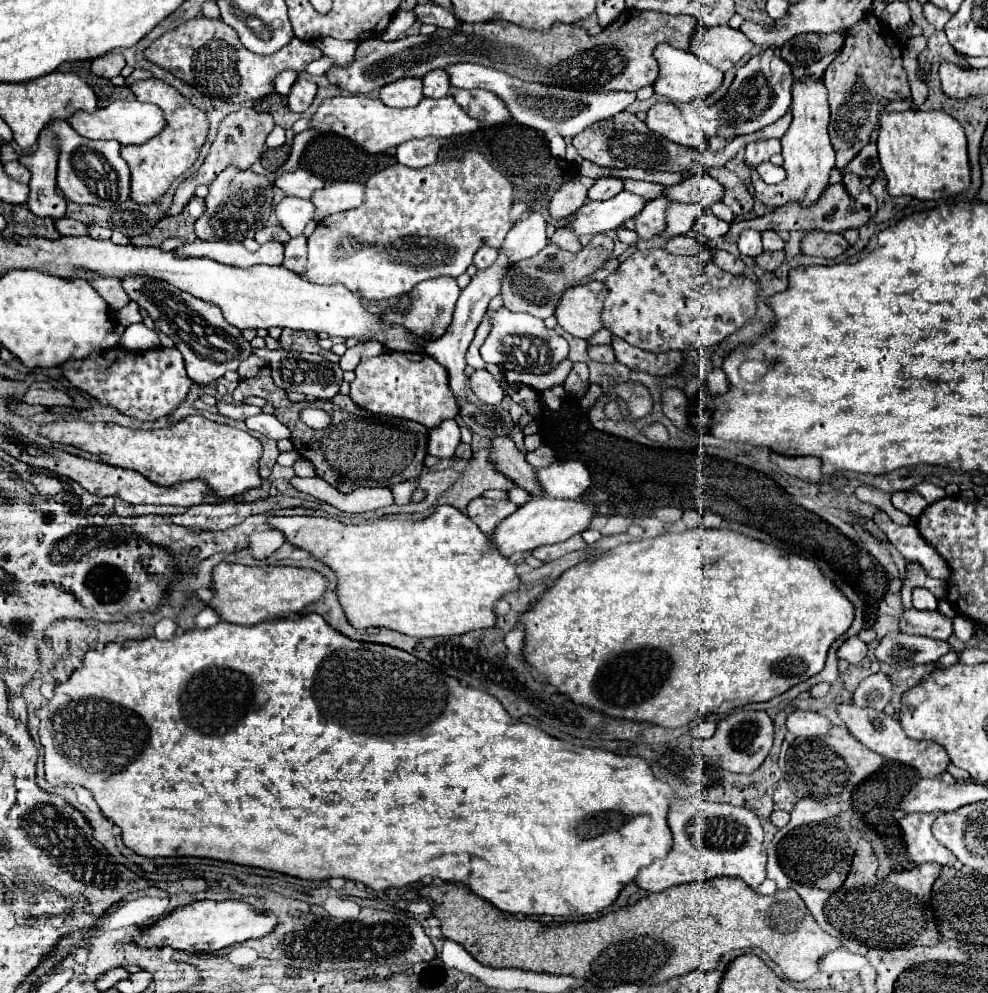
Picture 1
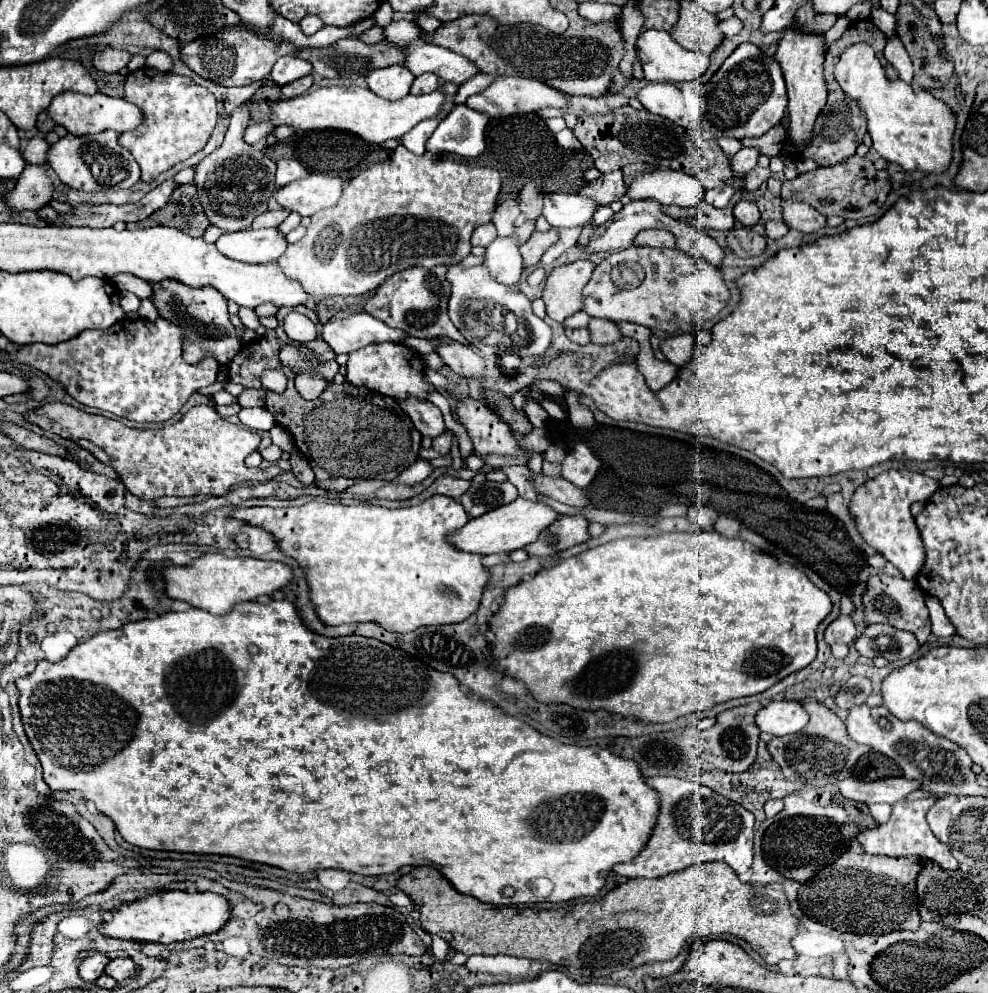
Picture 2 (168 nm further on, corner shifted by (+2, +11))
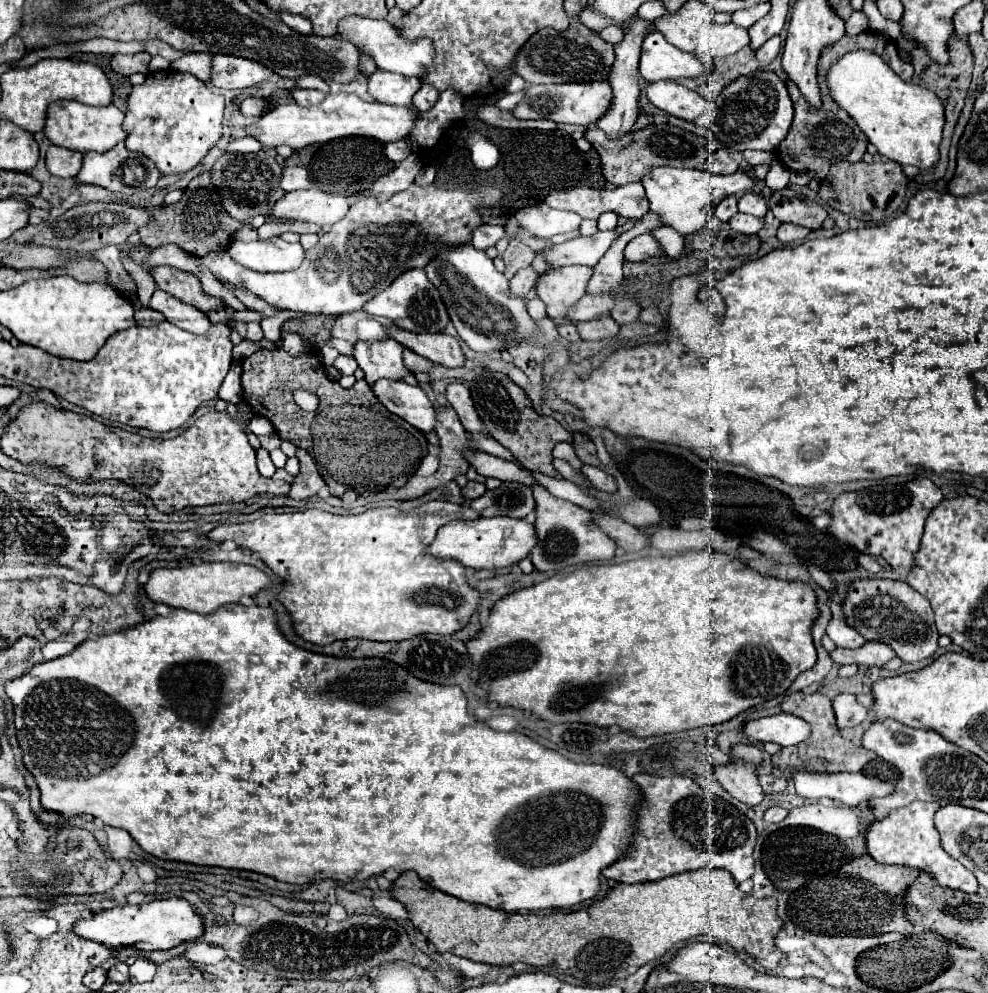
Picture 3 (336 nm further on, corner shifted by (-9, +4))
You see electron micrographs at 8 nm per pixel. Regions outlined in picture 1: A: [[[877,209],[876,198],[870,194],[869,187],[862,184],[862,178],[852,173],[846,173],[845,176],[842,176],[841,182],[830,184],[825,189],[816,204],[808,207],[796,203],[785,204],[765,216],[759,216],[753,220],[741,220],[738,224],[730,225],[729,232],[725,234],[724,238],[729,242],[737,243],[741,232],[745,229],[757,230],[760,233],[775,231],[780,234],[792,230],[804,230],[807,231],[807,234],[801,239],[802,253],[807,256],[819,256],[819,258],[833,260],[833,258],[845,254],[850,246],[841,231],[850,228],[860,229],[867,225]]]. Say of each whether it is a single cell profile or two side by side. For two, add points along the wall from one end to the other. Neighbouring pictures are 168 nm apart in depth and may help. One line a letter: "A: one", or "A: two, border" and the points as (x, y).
A: two, border (807, 232), (809, 230), (840, 232)

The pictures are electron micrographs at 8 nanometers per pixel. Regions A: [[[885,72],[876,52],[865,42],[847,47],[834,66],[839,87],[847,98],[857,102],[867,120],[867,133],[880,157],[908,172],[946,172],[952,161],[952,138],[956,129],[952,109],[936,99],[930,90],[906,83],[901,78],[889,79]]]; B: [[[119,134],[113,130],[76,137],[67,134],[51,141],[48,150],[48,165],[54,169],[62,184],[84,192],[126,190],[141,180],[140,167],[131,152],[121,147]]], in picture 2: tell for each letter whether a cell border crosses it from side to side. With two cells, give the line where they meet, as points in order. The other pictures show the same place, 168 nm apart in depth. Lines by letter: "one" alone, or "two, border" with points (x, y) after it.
A: one
B: one

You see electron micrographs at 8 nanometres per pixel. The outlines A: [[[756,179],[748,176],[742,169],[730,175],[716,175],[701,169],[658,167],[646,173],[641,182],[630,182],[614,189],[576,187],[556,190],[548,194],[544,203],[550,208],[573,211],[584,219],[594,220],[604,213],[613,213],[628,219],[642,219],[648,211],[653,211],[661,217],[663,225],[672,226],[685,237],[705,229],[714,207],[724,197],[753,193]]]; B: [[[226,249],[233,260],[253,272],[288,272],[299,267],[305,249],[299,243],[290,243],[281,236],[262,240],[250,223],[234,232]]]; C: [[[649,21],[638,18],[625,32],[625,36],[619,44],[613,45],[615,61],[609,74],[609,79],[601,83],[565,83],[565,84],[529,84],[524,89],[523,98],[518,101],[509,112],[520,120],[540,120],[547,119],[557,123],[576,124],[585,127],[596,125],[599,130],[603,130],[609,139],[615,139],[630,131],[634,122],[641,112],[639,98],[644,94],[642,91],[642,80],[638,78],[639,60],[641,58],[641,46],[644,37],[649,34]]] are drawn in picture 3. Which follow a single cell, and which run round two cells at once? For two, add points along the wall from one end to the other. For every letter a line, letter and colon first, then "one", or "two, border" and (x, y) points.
A: two, border (641, 182), (645, 196), (649, 210)
B: two, border (259, 239), (245, 241), (232, 241)
C: two, border (607, 80), (612, 95), (606, 110), (595, 124)

